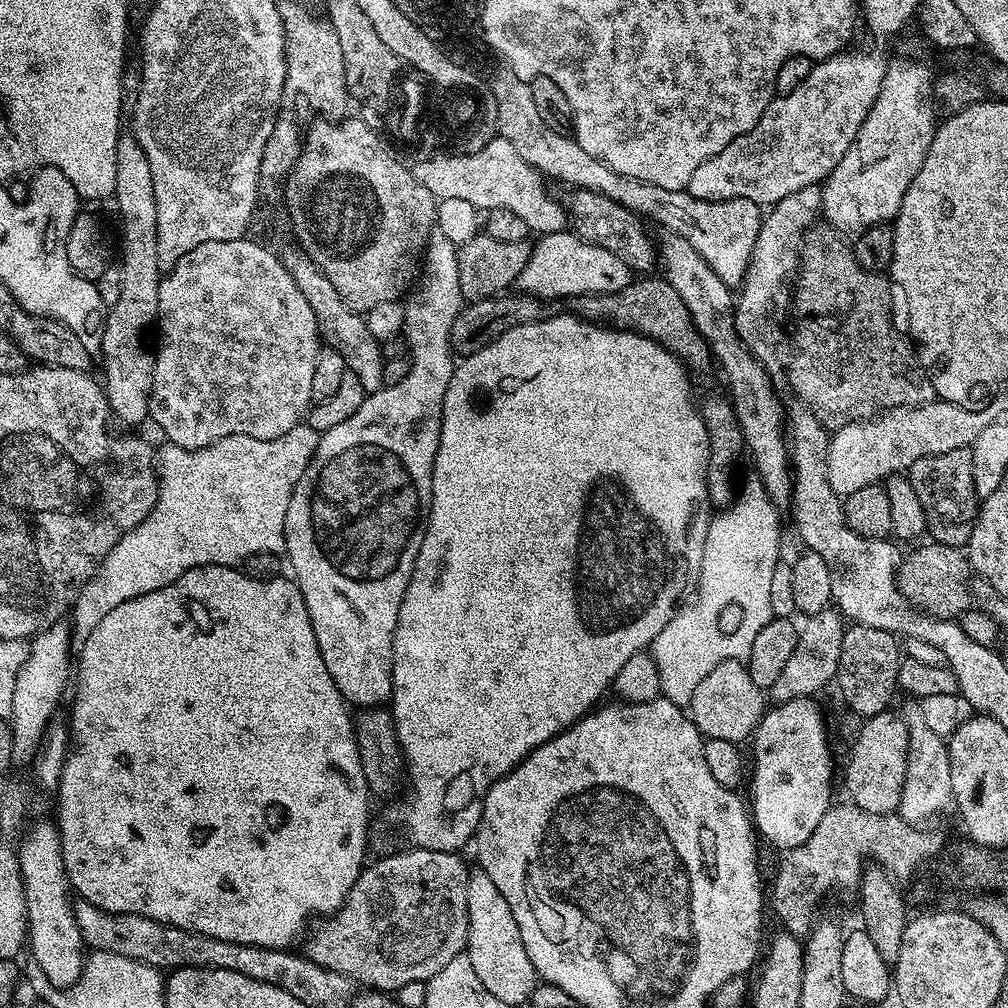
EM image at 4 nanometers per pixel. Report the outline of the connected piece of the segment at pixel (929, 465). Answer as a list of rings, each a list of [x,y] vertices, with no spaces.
[[[968,448],[946,450],[946,454],[934,454],[918,458],[906,473],[918,502],[922,502],[926,532],[935,543],[963,549],[976,525],[978,497],[974,490],[974,462]]]

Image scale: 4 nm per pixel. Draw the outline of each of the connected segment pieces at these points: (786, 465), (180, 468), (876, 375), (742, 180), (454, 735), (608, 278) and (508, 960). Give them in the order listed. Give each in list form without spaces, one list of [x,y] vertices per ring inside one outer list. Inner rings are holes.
[[[663,231],[660,236],[656,252],[660,266],[664,268],[664,278],[677,290],[695,322],[695,328],[703,334],[704,340],[712,349],[713,359],[718,366],[720,364],[728,378],[727,395],[731,399],[740,433],[744,436],[747,455],[752,455],[752,460],[756,463],[755,475],[777,509],[787,509],[792,499],[793,474],[790,445],[786,439],[786,408],[785,405],[780,405],[780,400],[772,389],[767,367],[738,338],[732,290],[681,235]]]
[[[307,422],[295,424],[286,434],[282,434],[273,440],[263,440],[262,438],[250,438],[246,434],[234,434],[230,438],[224,438],[212,444],[208,448],[180,448],[177,444],[165,443],[164,449],[158,452],[158,498],[156,505],[152,508],[152,512],[146,517],[141,524],[134,526],[132,530],[127,532],[120,541],[110,550],[110,554],[106,554],[106,558],[100,563],[100,567],[96,569],[95,576],[91,581],[79,589],[78,595],[70,609],[70,631],[73,641],[82,642],[90,634],[90,630],[94,630],[94,626],[98,626],[98,622],[102,622],[102,618],[106,618],[106,614],[110,614],[110,610],[122,606],[122,602],[130,602],[130,598],[138,598],[142,594],[150,594],[154,590],[162,590],[162,586],[170,586],[170,582],[174,582],[182,574],[186,574],[186,570],[191,568],[201,568],[203,564],[226,564],[229,566],[243,565],[244,559],[250,554],[258,554],[259,552],[275,552],[277,554],[285,551],[284,546],[284,515],[286,514],[286,506],[290,506],[290,494],[294,490],[294,486],[298,482],[298,478],[302,478],[302,474],[306,470],[306,466],[310,462],[310,458],[314,458],[314,450],[318,446],[321,433],[315,432]]]
[[[813,234],[805,235],[801,245],[800,245],[800,267],[798,269],[798,275],[794,280],[794,295],[790,300],[790,308],[794,313],[794,320],[796,316],[796,333],[791,333],[790,336],[790,344],[792,340],[793,348],[792,348],[792,357],[788,360],[788,382],[792,386],[793,392],[796,394],[795,399],[799,401],[799,403],[803,404],[805,408],[809,408],[814,415],[819,418],[821,424],[824,425],[825,428],[829,430],[835,430],[841,428],[842,426],[846,426],[847,424],[853,424],[856,420],[867,420],[869,418],[875,417],[877,414],[883,413],[885,410],[891,410],[893,408],[918,408],[921,404],[930,404],[933,400],[937,399],[936,391],[934,390],[934,386],[930,382],[930,378],[925,374],[923,368],[920,367],[919,359],[914,355],[914,348],[911,343],[902,335],[900,337],[900,332],[896,329],[896,324],[892,321],[892,292],[894,293],[893,285],[890,283],[889,277],[887,275],[878,273],[878,272],[868,272],[862,266],[858,266],[858,262],[856,261],[855,251],[851,247],[848,248],[843,244],[845,241],[843,239],[840,240],[819,240],[818,237],[812,236]]]
[[[852,51],[813,63],[806,82],[798,90],[772,99],[754,130],[734,138],[726,150],[694,170],[686,191],[703,200],[750,198],[755,204],[771,206],[806,186],[827,180],[858,138],[890,63],[880,52]]]
[[[571,314],[564,316],[545,315],[539,320],[507,328],[497,340],[491,340],[482,350],[467,353],[464,360],[455,365],[450,378],[450,386],[446,386],[446,398],[442,402],[442,426],[440,427],[440,441],[434,458],[432,471],[432,513],[428,515],[428,525],[416,565],[412,571],[410,582],[406,586],[406,594],[402,598],[402,606],[398,610],[398,626],[394,630],[392,643],[392,698],[390,711],[392,724],[396,728],[396,737],[404,751],[406,765],[406,780],[412,783],[412,800],[404,800],[393,808],[384,812],[384,820],[396,832],[384,832],[380,840],[388,850],[403,850],[406,848],[425,848],[439,852],[459,853],[460,848],[469,847],[470,841],[476,835],[476,827],[482,818],[482,806],[488,793],[488,788],[494,786],[499,776],[505,776],[511,768],[517,768],[535,748],[550,742],[559,732],[566,731],[572,724],[578,723],[583,716],[588,715],[601,703],[600,695],[612,688],[612,678],[622,670],[628,659],[634,654],[645,651],[662,634],[666,622],[674,618],[677,608],[685,603],[690,589],[698,576],[698,554],[704,550],[704,536],[708,533],[710,515],[710,501],[708,498],[708,459],[710,458],[710,438],[700,416],[700,409],[688,393],[689,369],[672,352],[667,352],[657,340],[646,338],[642,334],[631,330],[617,330],[599,322],[581,320]]]
[[[573,231],[543,233],[519,272],[517,289],[540,300],[616,293],[632,282],[631,268],[609,250],[581,239]]]
[[[479,866],[473,867],[468,873],[466,910],[466,954],[470,958],[470,966],[474,966],[474,974],[478,974],[482,986],[486,986],[486,990],[490,990],[498,1002],[510,1002],[513,1006],[527,1005],[538,983],[536,971],[526,954],[526,946],[522,946],[522,934],[518,930],[518,922],[514,922],[514,914],[510,914],[510,902],[502,898],[502,890],[494,886],[490,874],[486,874]]]

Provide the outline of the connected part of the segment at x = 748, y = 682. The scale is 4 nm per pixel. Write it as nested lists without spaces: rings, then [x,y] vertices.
[[[745,661],[718,662],[718,666],[714,666],[714,670],[710,670],[702,682],[698,682],[698,690],[694,690],[690,705],[690,715],[701,736],[739,745],[740,740],[747,741],[760,725],[760,719],[766,711],[764,696],[765,693],[754,686],[754,678],[750,678]]]

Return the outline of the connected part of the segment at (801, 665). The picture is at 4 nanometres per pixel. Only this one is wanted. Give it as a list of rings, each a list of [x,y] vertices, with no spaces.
[[[825,610],[807,617],[798,628],[798,646],[794,646],[794,654],[786,661],[782,674],[778,674],[774,686],[770,689],[770,696],[776,704],[785,704],[791,700],[803,700],[815,697],[815,692],[823,690],[827,684],[831,685],[838,670],[838,654],[842,654],[842,638],[846,621],[839,611]]]

